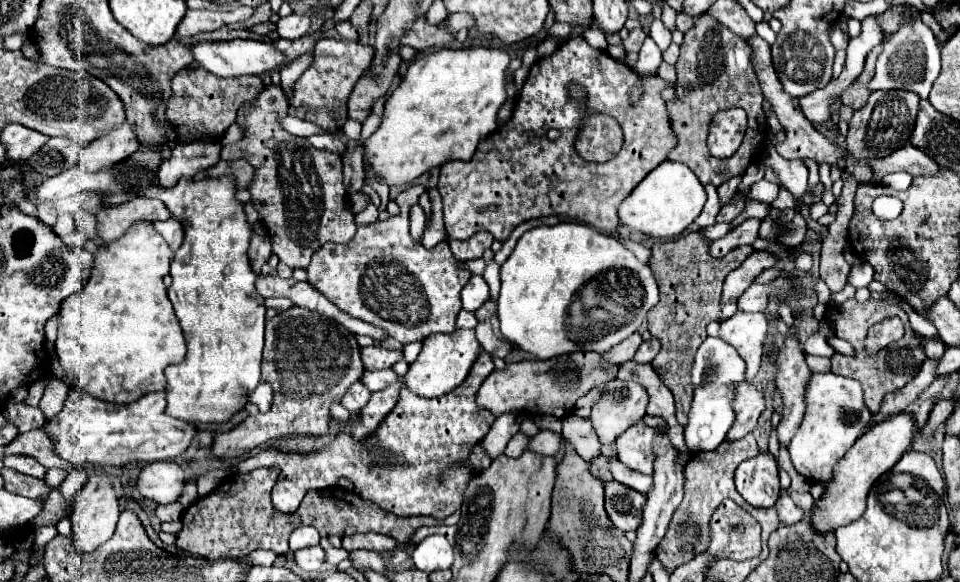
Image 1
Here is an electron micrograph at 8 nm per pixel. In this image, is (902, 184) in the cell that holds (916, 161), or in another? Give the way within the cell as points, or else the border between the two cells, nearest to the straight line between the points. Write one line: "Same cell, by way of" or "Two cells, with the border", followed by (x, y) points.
Two cells, with the border (881, 177), (899, 171), (907, 172), (908, 174), (911, 174), (913, 177)

